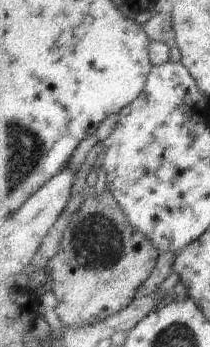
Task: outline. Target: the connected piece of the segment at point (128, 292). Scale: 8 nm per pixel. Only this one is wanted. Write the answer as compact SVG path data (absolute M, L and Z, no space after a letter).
M87 186L84 194L85 200L71 215L59 252L49 264L52 293L58 302L56 313L70 328L94 326L128 308L160 256L156 246L128 222L110 192L92 196L92 188Z

